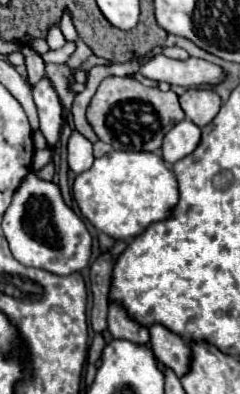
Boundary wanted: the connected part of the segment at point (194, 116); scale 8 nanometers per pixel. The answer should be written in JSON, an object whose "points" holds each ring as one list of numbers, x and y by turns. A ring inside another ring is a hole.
{"points":[[191,88,179,98,179,102,187,118,199,128,205,128,217,116,221,106,219,94,211,88]]}

